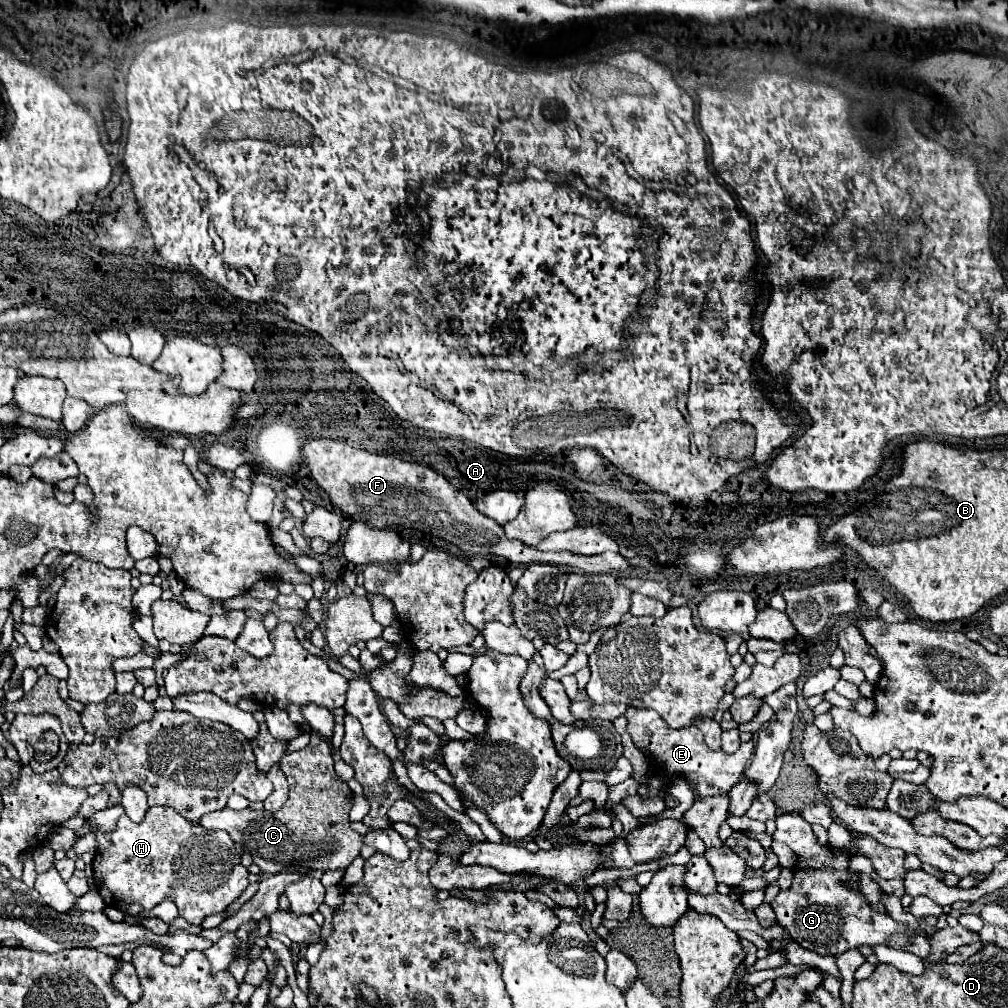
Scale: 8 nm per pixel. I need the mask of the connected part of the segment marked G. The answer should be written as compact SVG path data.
M782 814L776 818L776 832L772 834L774 842L788 844L798 857L792 886L786 892L778 892L770 904L778 924L788 930L792 940L816 954L836 956L862 944L886 944L892 934L904 932L904 924L894 922L888 914L872 910L866 896L858 890L858 878L854 872L850 872L848 864L848 856L852 856L852 852L846 848L818 846L814 842L814 833L804 830L806 827L811 829L800 814Z

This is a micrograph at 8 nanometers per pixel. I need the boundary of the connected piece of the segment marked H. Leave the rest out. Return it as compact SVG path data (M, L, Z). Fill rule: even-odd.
M154 806L140 824L122 814L112 832L96 832L96 842L98 850L92 860L96 888L108 906L116 906L124 914L148 912L160 902L172 900L186 922L200 924L206 916L224 912L248 886L248 870L240 864L232 838L224 830L208 830L188 822L176 810Z

